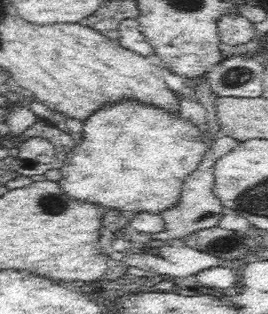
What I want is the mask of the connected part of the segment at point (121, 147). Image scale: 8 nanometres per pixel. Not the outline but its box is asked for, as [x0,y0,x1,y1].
[58,99,216,213]

